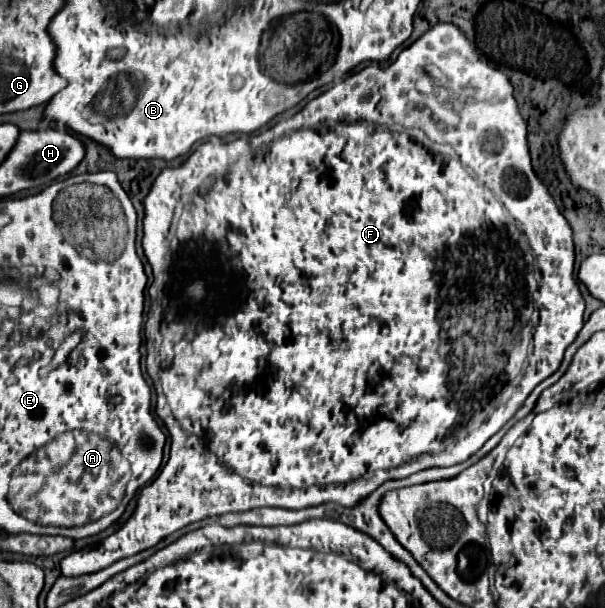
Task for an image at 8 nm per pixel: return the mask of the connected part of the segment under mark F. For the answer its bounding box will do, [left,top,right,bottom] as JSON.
[60,22,584,576]

